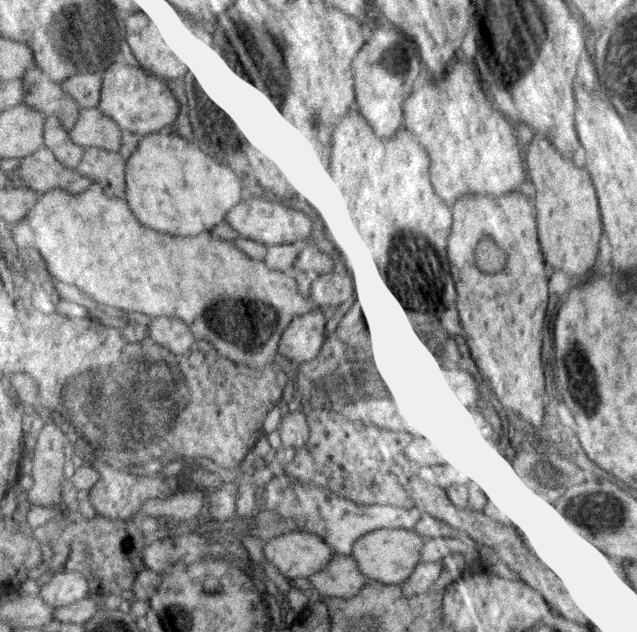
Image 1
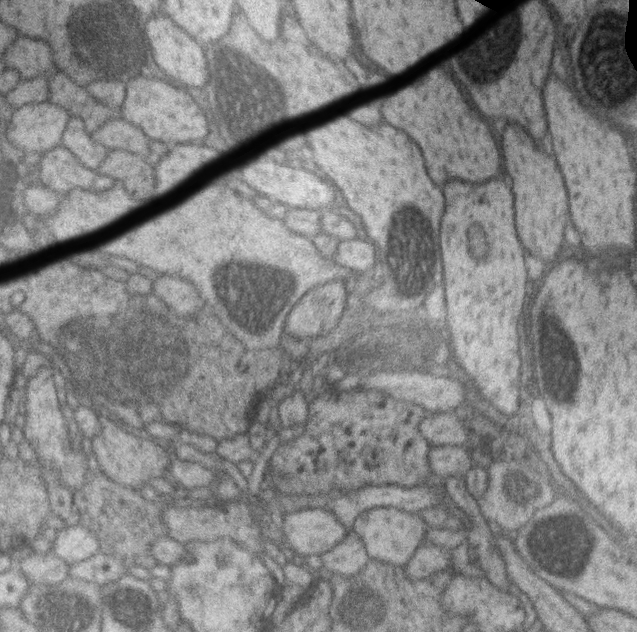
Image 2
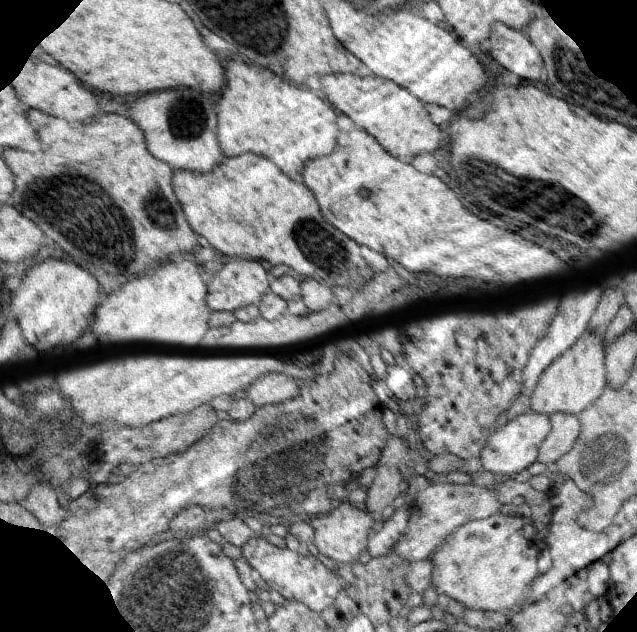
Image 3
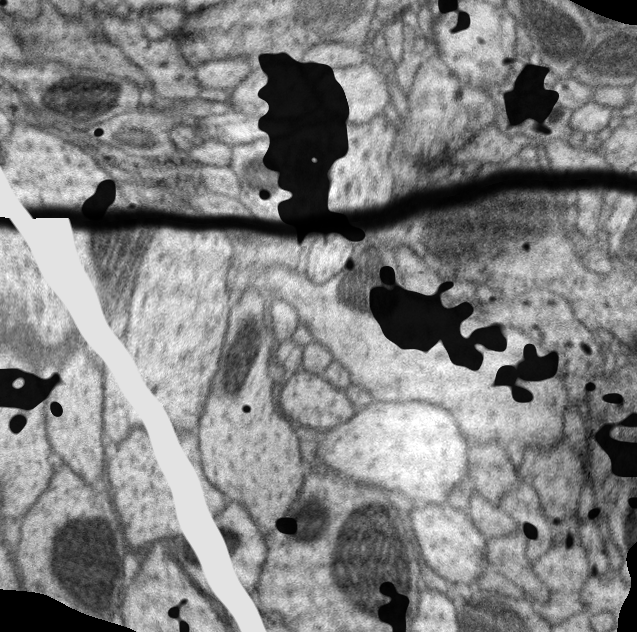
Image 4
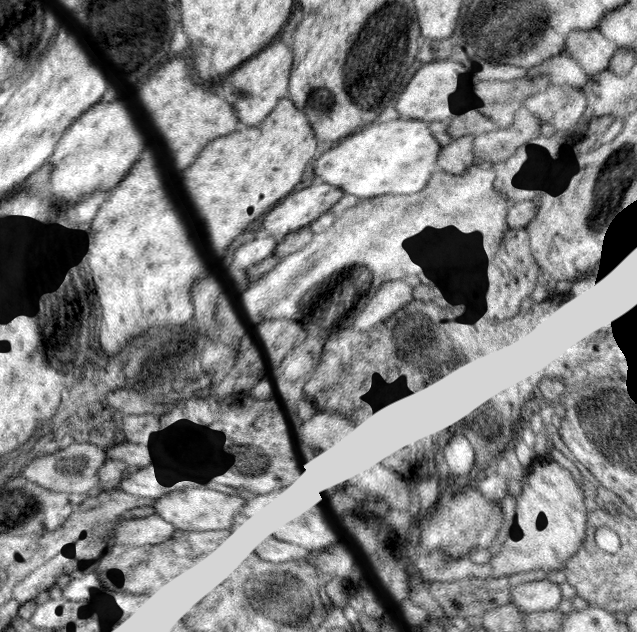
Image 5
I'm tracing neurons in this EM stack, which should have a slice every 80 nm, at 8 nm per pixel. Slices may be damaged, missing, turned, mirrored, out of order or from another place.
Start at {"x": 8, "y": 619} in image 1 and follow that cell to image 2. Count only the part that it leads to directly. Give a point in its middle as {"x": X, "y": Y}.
{"x": 44, "y": 568}

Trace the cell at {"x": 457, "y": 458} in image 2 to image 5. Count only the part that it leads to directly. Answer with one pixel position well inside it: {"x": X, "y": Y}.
{"x": 137, "y": 455}

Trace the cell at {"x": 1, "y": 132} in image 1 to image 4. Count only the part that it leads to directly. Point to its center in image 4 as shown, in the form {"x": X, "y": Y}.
{"x": 568, "y": 568}

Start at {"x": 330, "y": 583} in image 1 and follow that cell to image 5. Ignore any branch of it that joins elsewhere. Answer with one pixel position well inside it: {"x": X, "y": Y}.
{"x": 272, "y": 549}

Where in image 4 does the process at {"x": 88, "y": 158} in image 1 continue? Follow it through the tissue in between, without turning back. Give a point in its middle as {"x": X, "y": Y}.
{"x": 490, "y": 471}

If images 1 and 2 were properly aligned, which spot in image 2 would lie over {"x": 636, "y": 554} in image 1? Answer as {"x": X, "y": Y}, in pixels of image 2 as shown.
{"x": 585, "y": 594}

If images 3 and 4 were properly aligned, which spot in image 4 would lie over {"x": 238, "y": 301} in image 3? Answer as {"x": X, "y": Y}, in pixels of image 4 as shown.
{"x": 339, "y": 393}

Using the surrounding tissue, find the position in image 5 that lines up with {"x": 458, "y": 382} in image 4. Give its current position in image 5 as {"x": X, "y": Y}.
{"x": 434, "y": 216}

